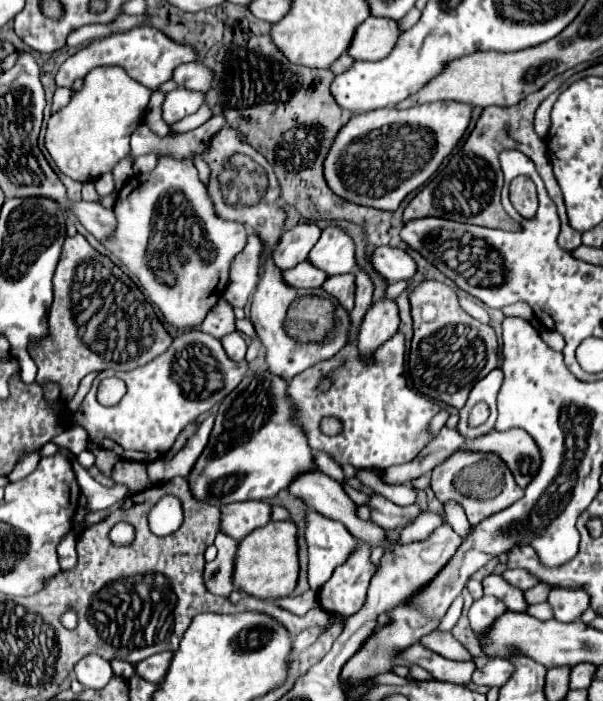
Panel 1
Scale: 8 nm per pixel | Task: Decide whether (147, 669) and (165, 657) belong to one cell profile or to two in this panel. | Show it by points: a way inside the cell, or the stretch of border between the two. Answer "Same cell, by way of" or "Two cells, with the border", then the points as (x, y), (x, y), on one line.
Same cell, by way of (157, 671)

